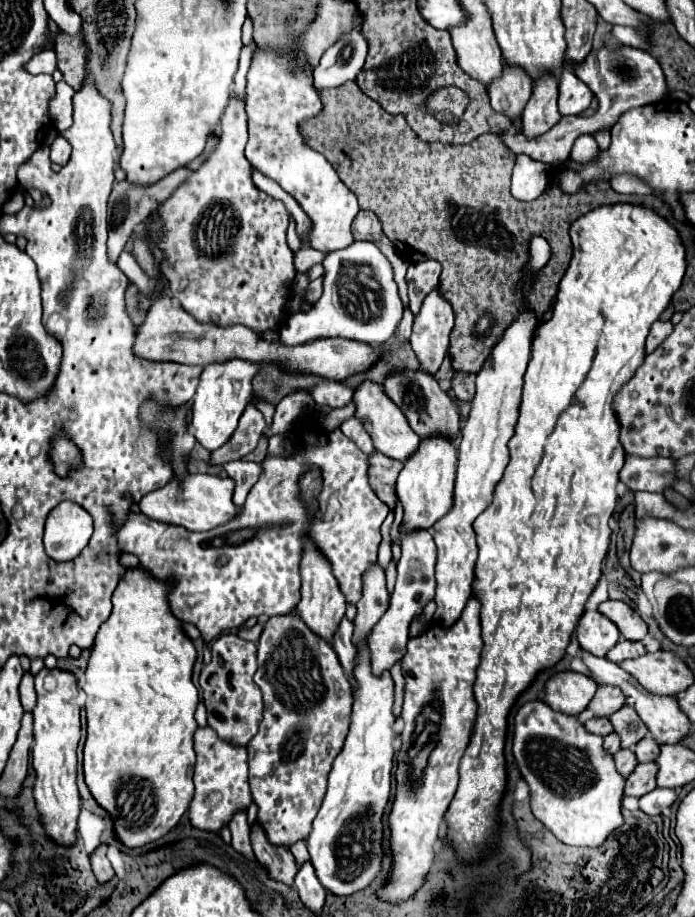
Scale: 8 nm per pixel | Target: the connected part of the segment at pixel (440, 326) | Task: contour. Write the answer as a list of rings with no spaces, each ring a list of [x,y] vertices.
[[[433,289],[413,323],[411,347],[419,361],[419,371],[435,375],[449,349],[449,333],[453,329],[451,305]]]

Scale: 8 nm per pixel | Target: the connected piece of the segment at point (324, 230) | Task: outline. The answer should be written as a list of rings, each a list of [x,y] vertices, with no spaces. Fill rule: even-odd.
[[[259,49],[255,51],[251,69],[247,75],[247,91],[245,91],[247,93],[245,105],[247,105],[247,115],[249,115],[249,141],[245,147],[245,157],[253,169],[271,177],[289,195],[293,195],[293,199],[299,203],[299,207],[307,213],[307,217],[311,219],[311,229],[307,233],[307,245],[317,251],[331,253],[331,251],[345,249],[355,241],[351,223],[353,223],[355,215],[359,213],[359,205],[357,205],[355,195],[351,195],[351,191],[347,191],[347,187],[343,187],[343,183],[341,183],[339,175],[335,175],[335,169],[331,167],[331,163],[325,157],[321,157],[317,151],[307,147],[299,135],[299,123],[305,121],[307,117],[315,117],[321,103],[319,103],[317,91],[313,89],[313,79],[309,75],[293,73],[295,59],[289,53],[291,53],[289,49],[285,51],[285,55],[275,55],[275,51],[267,51],[267,53],[259,51]]]

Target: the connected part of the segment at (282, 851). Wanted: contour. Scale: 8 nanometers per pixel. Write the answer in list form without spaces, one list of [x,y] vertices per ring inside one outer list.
[[[255,825],[251,831],[253,831],[251,833],[251,845],[253,845],[257,861],[267,869],[271,879],[293,887],[293,877],[297,873],[297,863],[295,863],[291,851],[287,847],[271,845],[267,841],[265,831],[259,825]]]

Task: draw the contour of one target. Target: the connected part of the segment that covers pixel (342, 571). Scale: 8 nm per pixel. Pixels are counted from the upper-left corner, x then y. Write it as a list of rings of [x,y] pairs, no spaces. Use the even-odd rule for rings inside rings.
[[[333,429],[327,431],[325,445],[301,447],[289,457],[267,455],[261,463],[261,477],[235,519],[211,531],[193,533],[183,531],[183,527],[155,523],[143,513],[129,513],[125,525],[117,531],[117,539],[127,553],[139,557],[155,579],[173,583],[167,595],[171,613],[179,621],[199,627],[205,643],[211,643],[227,629],[241,627],[249,617],[275,617],[295,611],[301,601],[301,533],[311,533],[311,541],[331,563],[347,603],[355,605],[363,593],[365,571],[377,561],[381,523],[389,513],[369,485],[367,467],[369,457],[341,429]],[[311,467],[317,467],[323,479],[315,513],[309,513],[299,497],[299,479]],[[243,529],[253,529],[255,535],[241,539]]]

